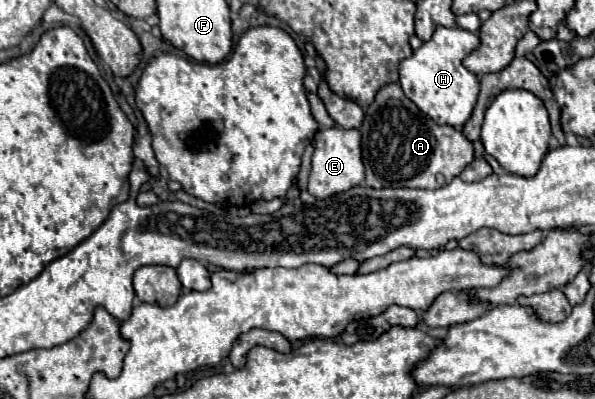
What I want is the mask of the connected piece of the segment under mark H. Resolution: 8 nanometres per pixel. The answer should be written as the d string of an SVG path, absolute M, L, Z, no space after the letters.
M438 27L430 41L422 43L420 49L412 53L410 59L400 63L400 87L404 95L418 105L418 109L428 115L438 125L464 125L478 99L480 81L468 71L462 61L480 45L480 37L464 31L460 27Z

